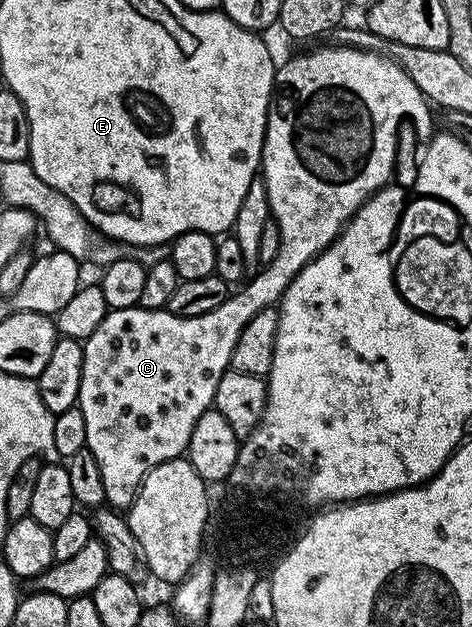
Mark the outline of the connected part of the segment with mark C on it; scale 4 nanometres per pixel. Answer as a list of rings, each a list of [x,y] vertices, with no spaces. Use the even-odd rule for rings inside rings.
[[[333,45],[334,47],[322,47],[319,51],[310,51],[307,55],[300,55],[296,59],[290,59],[286,64],[279,66],[274,73],[274,93],[270,100],[270,112],[266,118],[266,136],[262,146],[262,161],[260,164],[260,178],[266,185],[266,200],[270,206],[270,217],[274,219],[279,227],[279,249],[275,253],[274,259],[269,260],[266,268],[255,277],[251,278],[245,285],[239,286],[238,291],[225,299],[219,307],[212,309],[203,315],[188,317],[185,319],[182,315],[173,315],[169,309],[151,309],[141,305],[129,307],[128,309],[107,310],[104,321],[84,340],[82,349],[82,377],[80,379],[80,389],[78,390],[78,410],[84,413],[84,429],[86,430],[85,450],[96,457],[96,465],[100,465],[100,477],[104,481],[104,493],[106,494],[106,503],[114,509],[126,509],[134,501],[136,488],[141,484],[143,477],[158,467],[161,463],[166,463],[170,459],[179,458],[190,446],[190,434],[196,425],[196,421],[206,411],[211,410],[214,394],[218,388],[218,383],[230,367],[230,358],[234,352],[236,341],[240,333],[260,313],[265,307],[274,307],[281,300],[282,294],[292,285],[292,281],[316,258],[325,247],[337,239],[346,222],[357,213],[358,208],[380,188],[387,186],[391,182],[390,174],[394,171],[394,158],[398,155],[398,126],[402,119],[411,119],[414,122],[414,131],[422,138],[422,141],[429,140],[432,135],[430,131],[430,111],[431,104],[426,102],[425,97],[416,89],[416,81],[400,69],[398,63],[390,59],[385,59],[383,55],[377,55],[371,51],[360,51],[355,47],[344,47]]]

